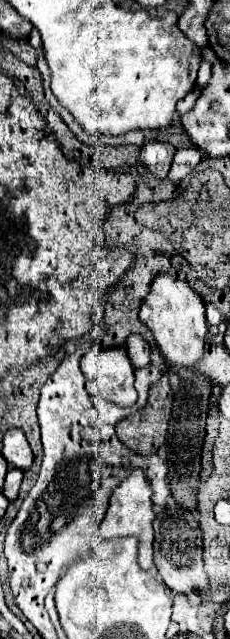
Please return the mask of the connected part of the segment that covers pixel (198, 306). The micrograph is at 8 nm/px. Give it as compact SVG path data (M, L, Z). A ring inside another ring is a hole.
M157 274L151 282L149 294L141 302L139 318L151 330L163 358L171 366L191 368L201 360L205 348L205 336L207 336L205 304L201 296L189 288L187 282L167 274Z

